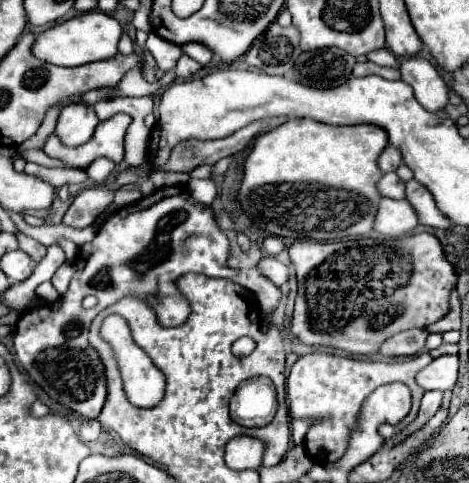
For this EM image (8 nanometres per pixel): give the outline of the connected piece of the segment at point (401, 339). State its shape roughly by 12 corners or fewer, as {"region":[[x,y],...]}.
{"region":[[408,329],[392,335],[382,347],[384,357],[416,355],[428,331]]}

